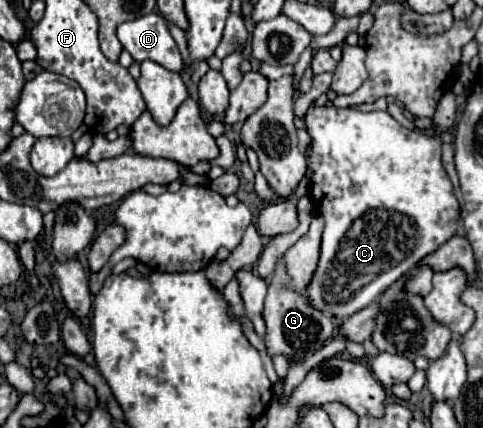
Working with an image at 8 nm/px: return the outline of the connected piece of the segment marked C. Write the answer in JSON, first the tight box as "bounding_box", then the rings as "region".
{"bounding_box":[305,104,459,320],"region":[[[311,104],[307,118],[305,118],[305,124],[307,124],[309,136],[313,138],[311,156],[307,160],[309,168],[313,170],[313,174],[311,174],[311,198],[317,206],[317,210],[325,218],[325,230],[323,230],[323,242],[321,242],[321,260],[319,260],[315,276],[307,288],[307,296],[311,296],[311,302],[315,308],[333,314],[339,320],[345,320],[345,318],[353,316],[355,312],[359,312],[361,308],[369,306],[377,296],[381,296],[381,292],[385,292],[385,288],[389,288],[393,282],[397,282],[415,264],[419,264],[427,254],[435,252],[441,244],[445,244],[455,234],[457,224],[459,224],[459,202],[457,202],[455,194],[451,192],[451,180],[449,180],[449,176],[441,164],[441,138],[431,138],[431,136],[423,136],[415,130],[409,130],[409,128],[401,126],[393,116],[389,116],[389,112],[381,112],[381,110],[361,112],[361,110],[353,110],[353,108],[339,110],[335,106],[317,108],[315,104]]]}

